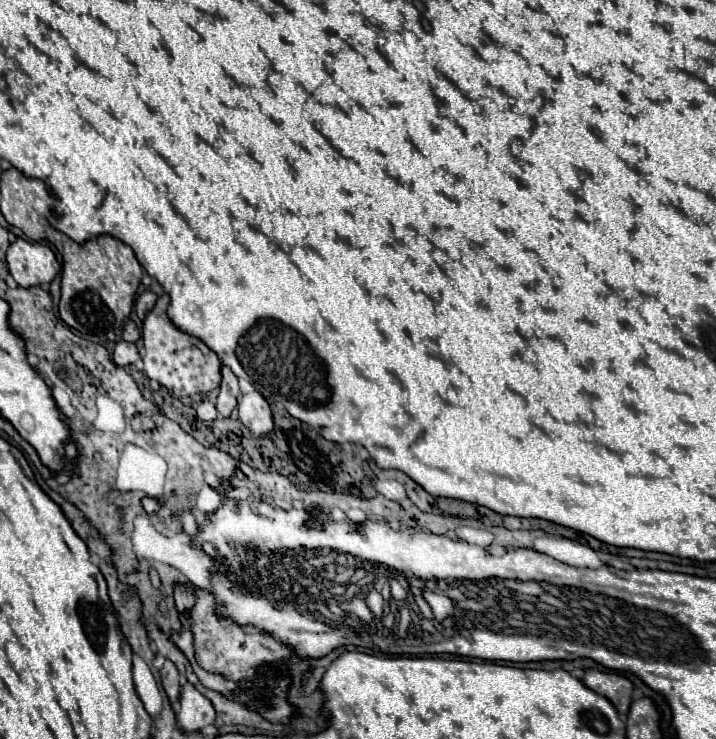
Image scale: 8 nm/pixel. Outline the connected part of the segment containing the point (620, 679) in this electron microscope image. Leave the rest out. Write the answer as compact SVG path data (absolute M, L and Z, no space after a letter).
M588 669L584 679L588 689L592 689L594 693L606 697L612 701L612 705L618 709L620 717L624 719L630 703L632 703L632 681L616 671L600 671L600 669Z

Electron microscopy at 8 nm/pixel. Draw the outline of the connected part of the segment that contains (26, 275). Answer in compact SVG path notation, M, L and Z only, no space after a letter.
M16 239L16 243L10 245L6 263L20 287L52 283L52 279L60 273L60 263L48 245L24 239Z

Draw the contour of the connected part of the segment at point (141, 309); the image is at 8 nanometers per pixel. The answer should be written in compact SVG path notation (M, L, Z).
M144 291L144 293L136 299L136 315L138 315L140 319L144 319L144 315L154 307L154 303L156 303L156 293Z

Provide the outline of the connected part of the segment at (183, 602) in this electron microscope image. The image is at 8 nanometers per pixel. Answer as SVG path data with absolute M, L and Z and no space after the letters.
M176 585L176 589L174 589L174 599L176 599L178 611L184 611L184 609L192 607L192 603L194 603L194 597L190 595L190 589L186 589L186 587L182 587L182 585Z

